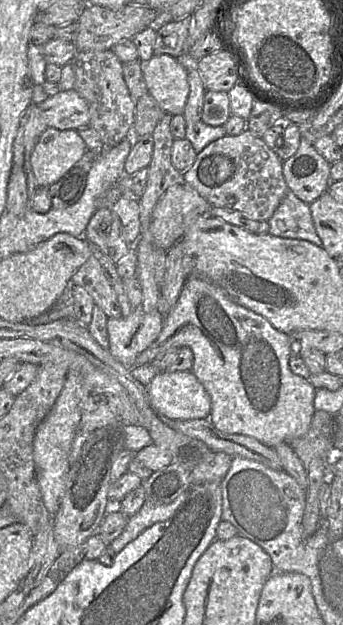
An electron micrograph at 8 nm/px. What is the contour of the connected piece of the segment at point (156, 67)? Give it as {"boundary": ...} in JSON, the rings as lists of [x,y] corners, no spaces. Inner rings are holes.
{"boundary":[[[167,54],[154,55],[141,67],[148,92],[161,109],[173,116],[183,115],[190,92],[188,68]]]}

